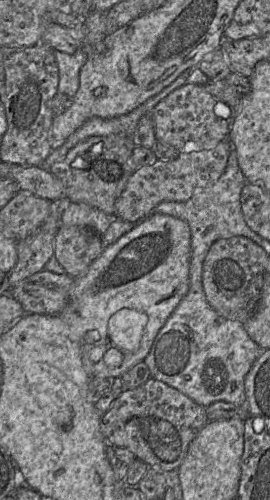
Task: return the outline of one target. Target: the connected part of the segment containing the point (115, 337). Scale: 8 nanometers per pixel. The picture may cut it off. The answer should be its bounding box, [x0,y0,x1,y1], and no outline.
[106,308,147,355]

